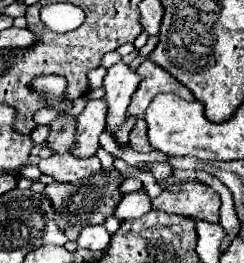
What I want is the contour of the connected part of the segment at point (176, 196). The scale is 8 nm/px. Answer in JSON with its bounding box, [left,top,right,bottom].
[152,182,220,224]

